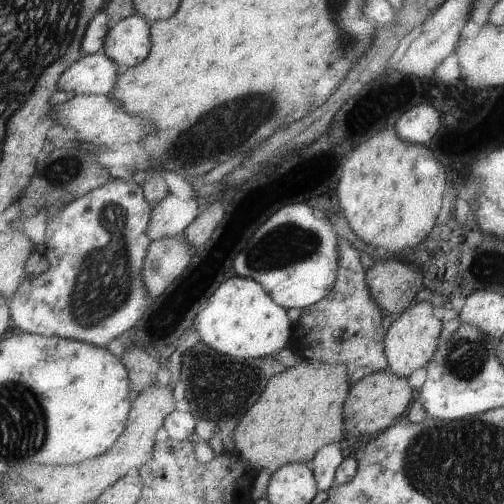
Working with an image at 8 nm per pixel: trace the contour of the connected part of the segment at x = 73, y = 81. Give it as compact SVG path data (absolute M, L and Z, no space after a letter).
M104 51L84 55L60 78L59 90L77 95L109 95L118 81L118 64Z

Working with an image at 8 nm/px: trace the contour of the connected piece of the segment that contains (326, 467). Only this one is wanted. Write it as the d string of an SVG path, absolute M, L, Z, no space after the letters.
M331 443L324 446L316 454L316 457L308 462L308 465L314 470L318 490L329 492L336 484L336 472L344 461L343 452L339 443Z

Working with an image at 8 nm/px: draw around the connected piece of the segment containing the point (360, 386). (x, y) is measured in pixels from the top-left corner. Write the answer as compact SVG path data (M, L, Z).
M391 368L367 375L352 386L350 396L344 404L345 430L353 436L379 435L406 415L416 396L417 390L411 388L407 377L395 374Z

